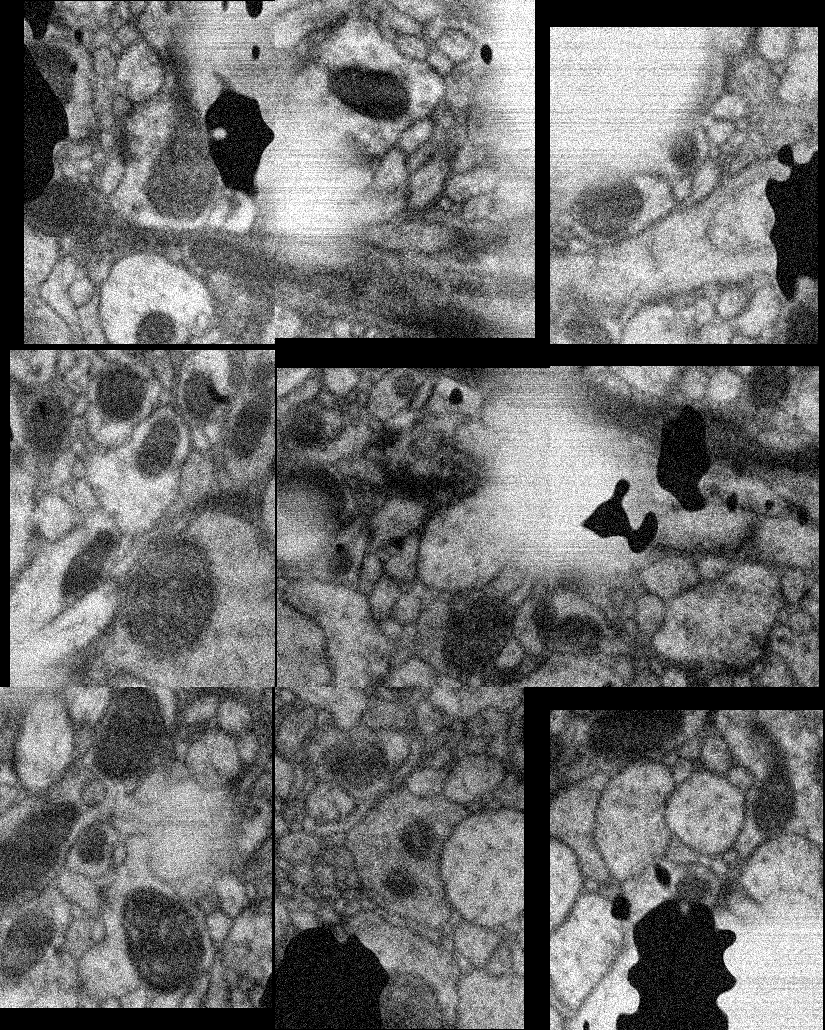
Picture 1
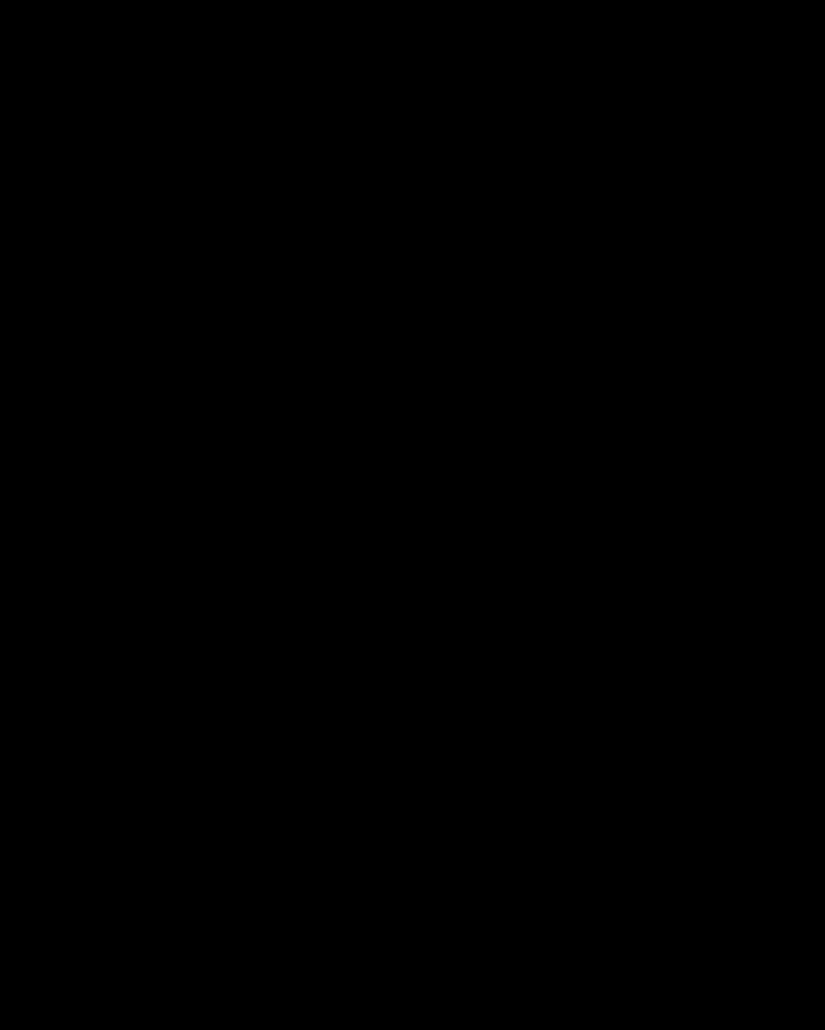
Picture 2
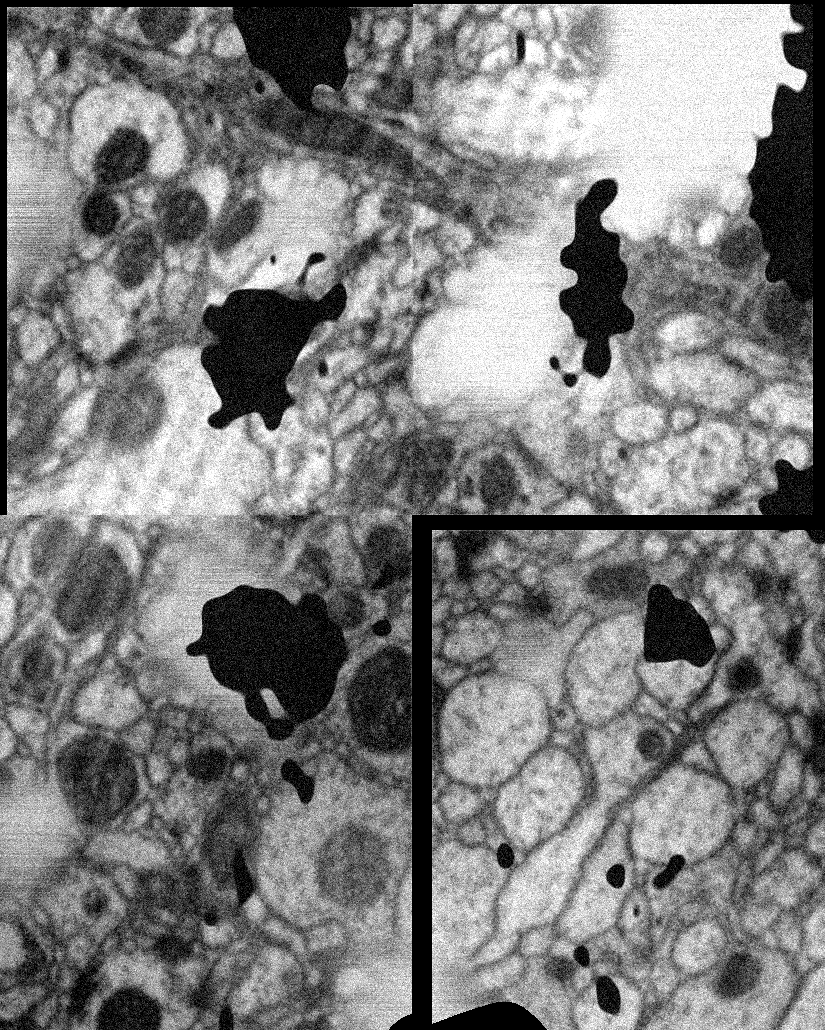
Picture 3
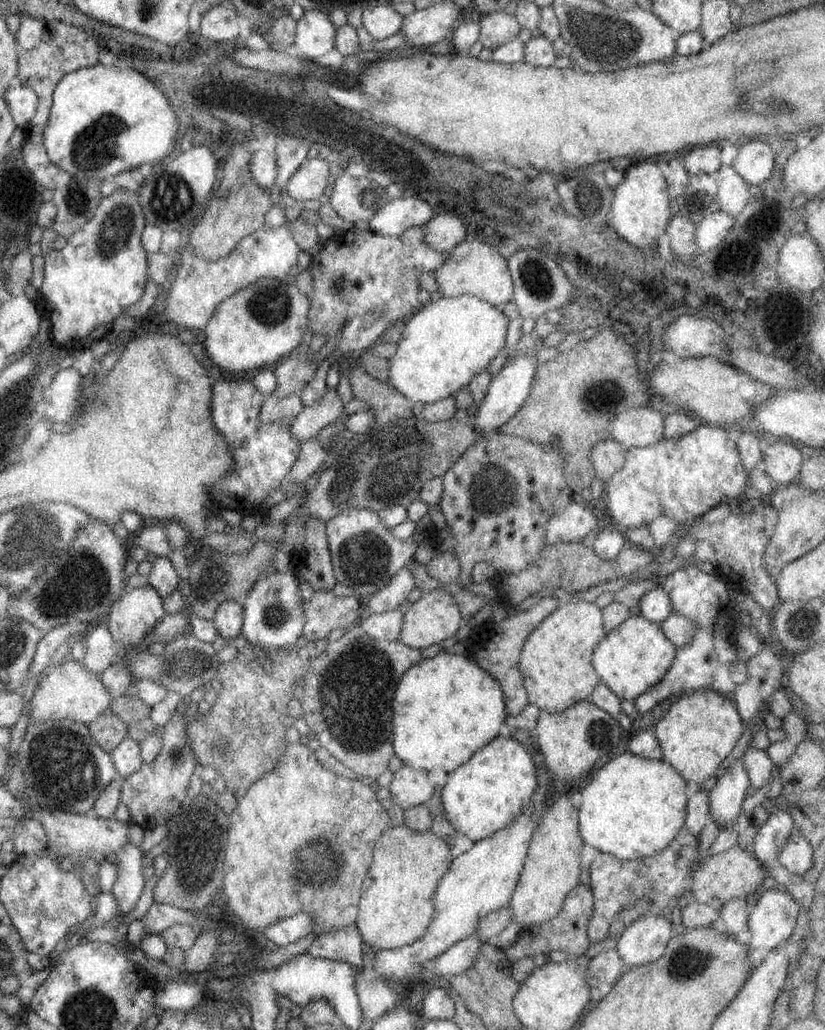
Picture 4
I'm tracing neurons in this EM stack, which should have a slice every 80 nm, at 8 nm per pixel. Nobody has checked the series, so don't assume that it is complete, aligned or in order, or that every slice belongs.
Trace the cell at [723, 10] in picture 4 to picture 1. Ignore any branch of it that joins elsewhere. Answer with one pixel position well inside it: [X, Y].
[707, 177]

